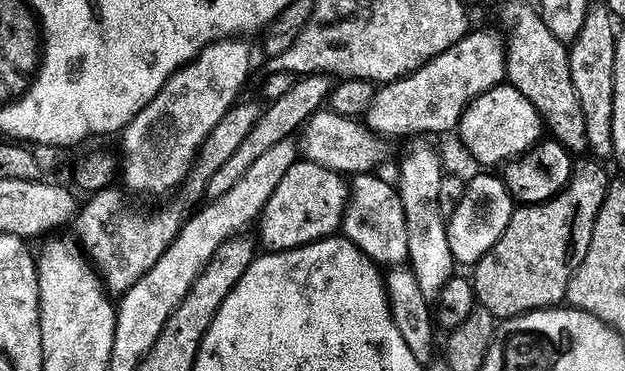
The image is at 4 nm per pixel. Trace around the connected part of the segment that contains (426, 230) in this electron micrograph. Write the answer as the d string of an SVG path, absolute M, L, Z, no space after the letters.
M413 139L408 142L409 150L399 157L401 180L399 192L403 199L403 211L407 215L407 243L409 244L408 264L419 279L419 287L429 298L436 298L445 284L455 275L455 262L451 243L449 242L449 226L443 211L439 207L439 191L442 190L443 179L447 169L441 166L441 157L433 150L429 139Z

